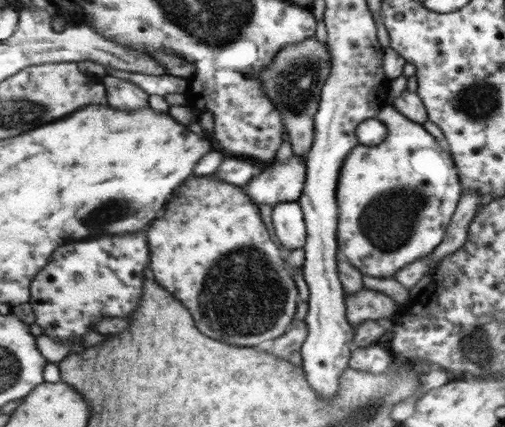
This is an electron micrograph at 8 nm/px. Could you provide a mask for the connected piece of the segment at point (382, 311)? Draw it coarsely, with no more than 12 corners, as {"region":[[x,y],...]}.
{"region":[[361,288],[346,299],[348,322],[387,318],[387,293]]}

